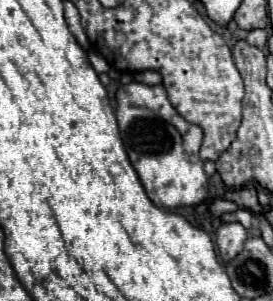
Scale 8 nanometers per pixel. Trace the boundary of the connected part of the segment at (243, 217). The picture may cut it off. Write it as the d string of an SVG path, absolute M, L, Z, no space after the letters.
M239 209L239 211L235 211L235 213L225 213L225 215L221 215L221 221L239 221L245 229L249 229L251 223L253 223L253 213L247 211L247 209Z

